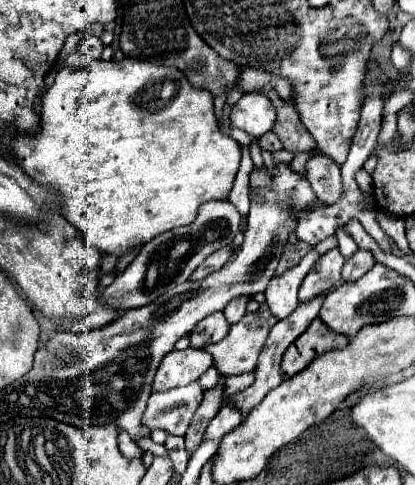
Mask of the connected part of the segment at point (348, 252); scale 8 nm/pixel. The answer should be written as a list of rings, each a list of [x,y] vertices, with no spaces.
[[[338,228],[336,230],[336,238],[338,238],[338,248],[340,248],[340,254],[344,256],[344,258],[350,258],[356,250],[358,250],[358,246],[356,246],[356,242],[342,230],[342,228]]]

